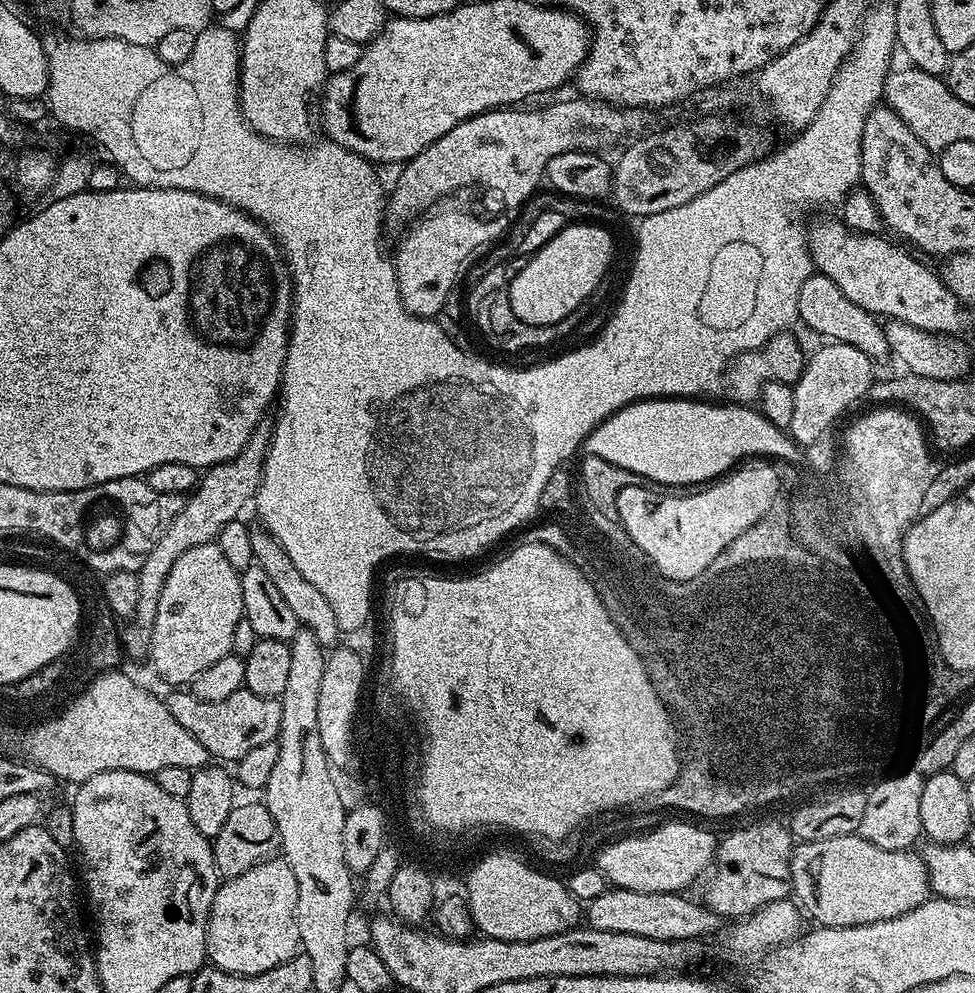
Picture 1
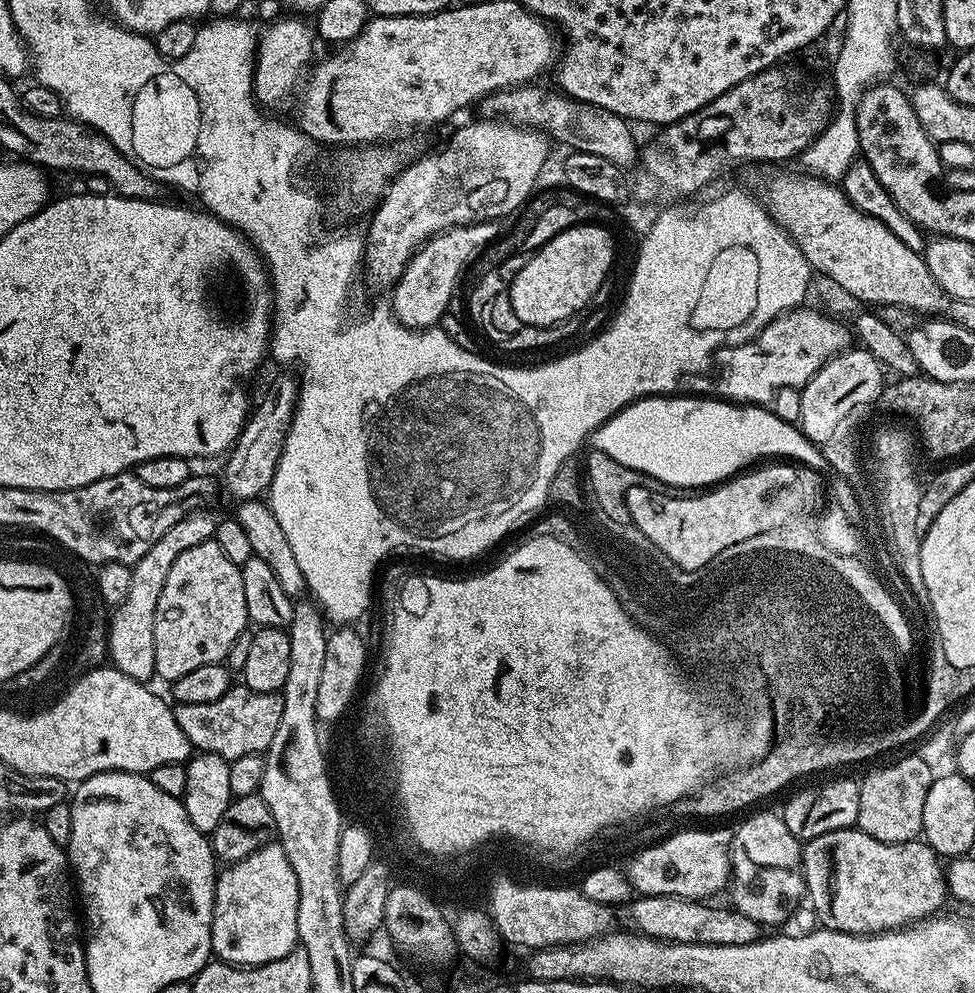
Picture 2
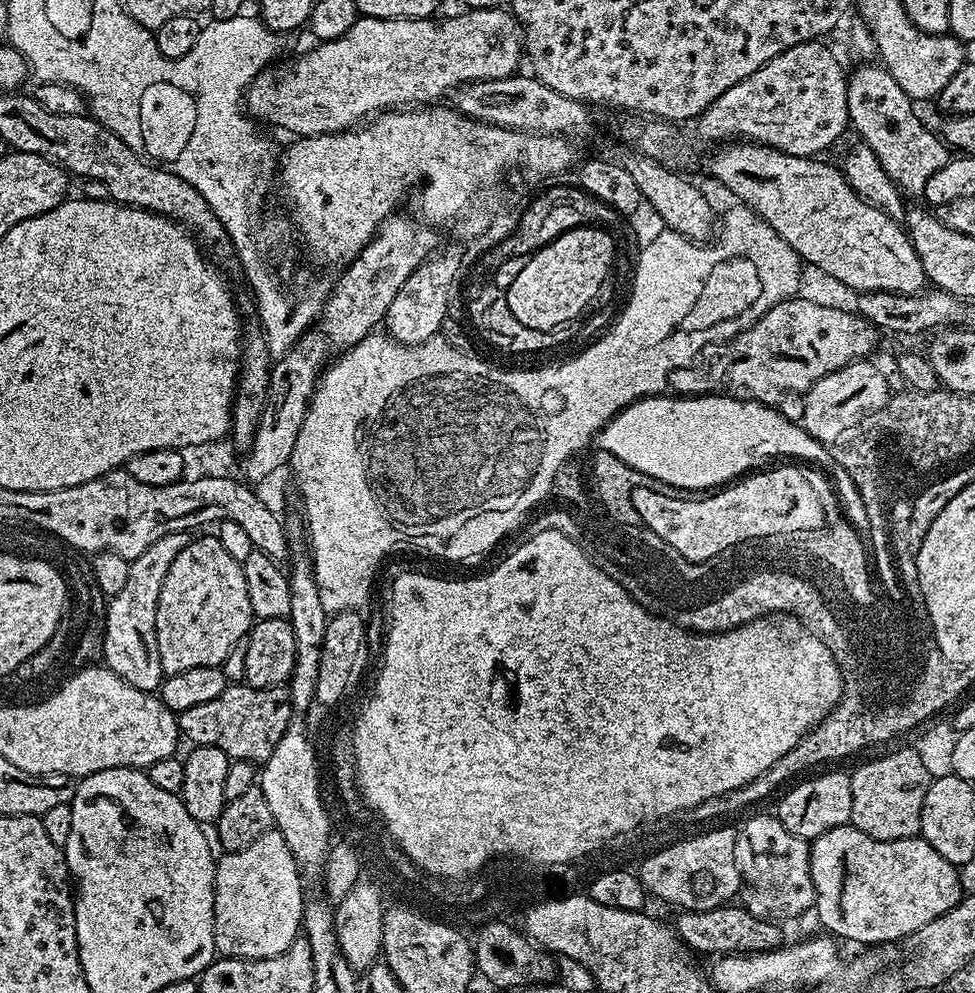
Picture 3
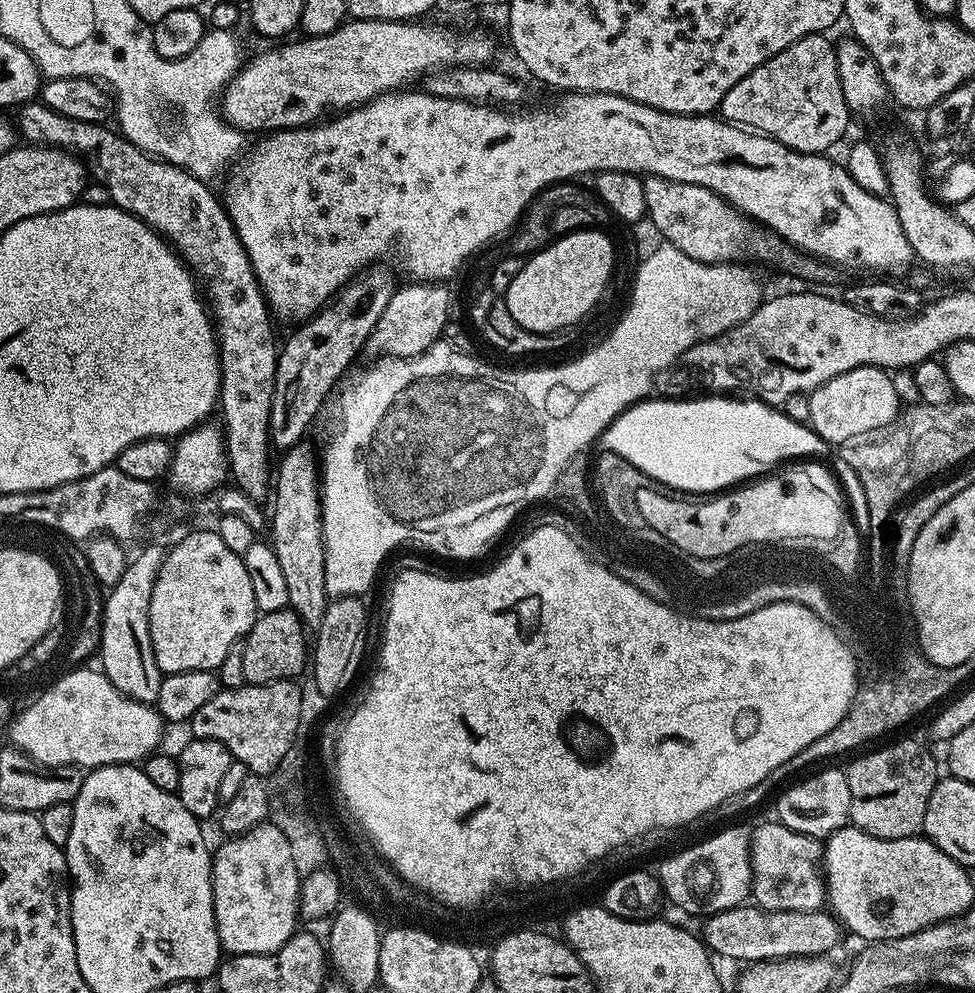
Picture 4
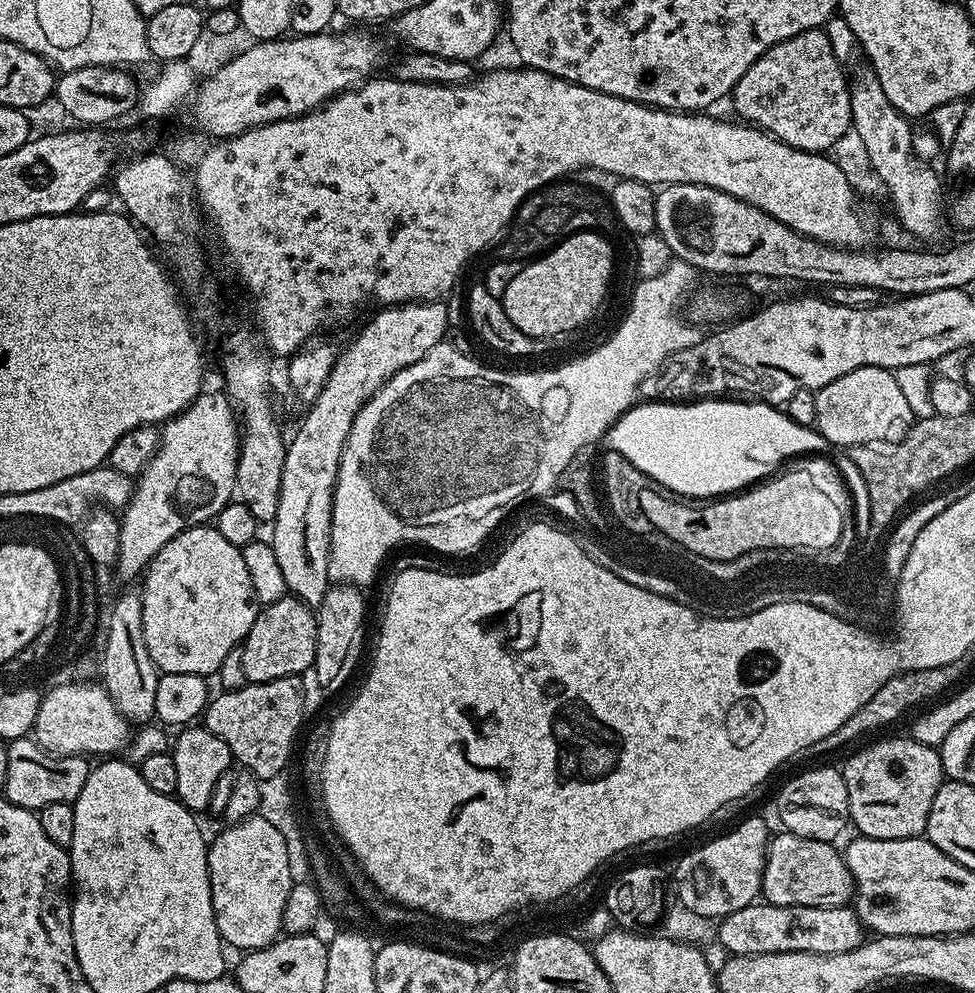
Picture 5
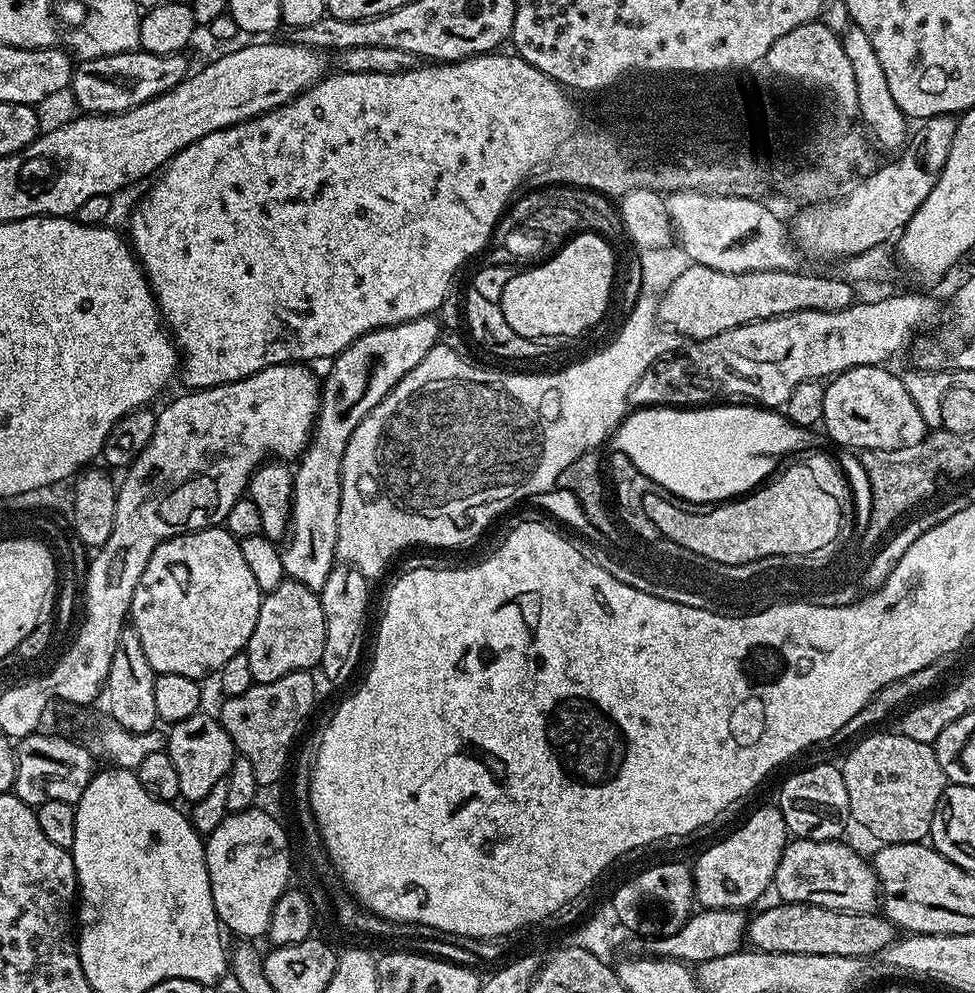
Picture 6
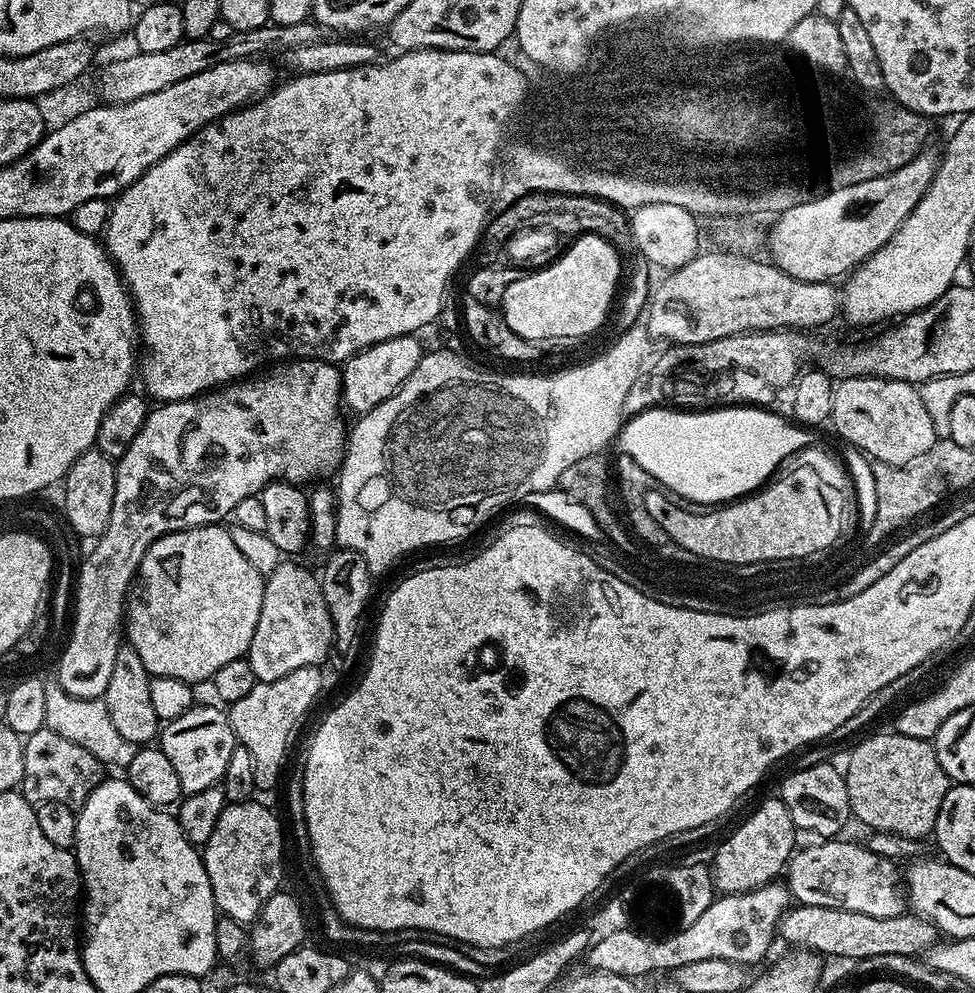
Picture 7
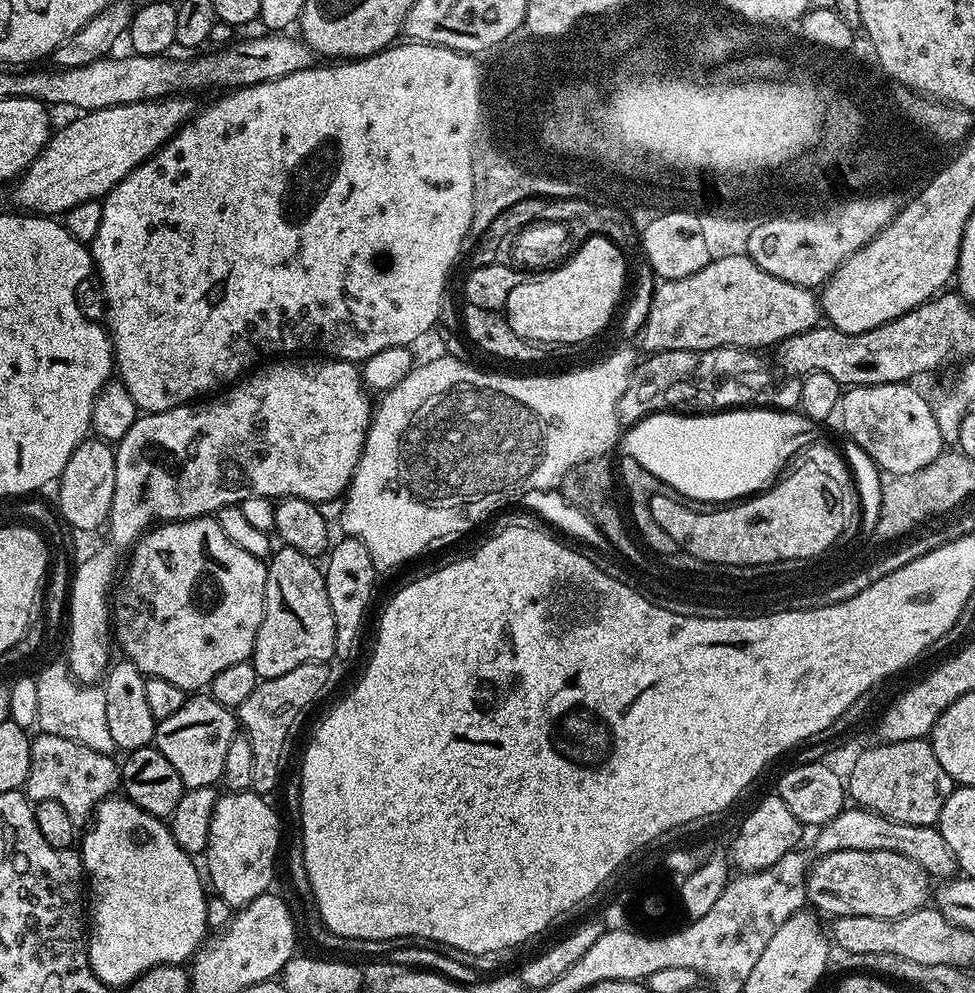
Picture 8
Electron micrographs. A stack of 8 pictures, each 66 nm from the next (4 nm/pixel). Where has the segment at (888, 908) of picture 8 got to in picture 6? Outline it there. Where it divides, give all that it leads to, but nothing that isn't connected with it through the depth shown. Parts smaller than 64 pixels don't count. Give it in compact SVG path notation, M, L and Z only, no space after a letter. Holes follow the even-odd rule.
M789 839L778 862L774 892L789 904L813 904L843 912L872 912L881 899L875 867L840 840Z

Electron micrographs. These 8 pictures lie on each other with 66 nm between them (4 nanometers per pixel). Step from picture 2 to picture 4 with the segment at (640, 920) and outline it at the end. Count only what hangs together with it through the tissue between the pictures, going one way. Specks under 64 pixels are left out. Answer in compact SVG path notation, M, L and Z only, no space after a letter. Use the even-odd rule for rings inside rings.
M741 906L715 912L703 921L702 939L709 953L728 960L788 960L791 956L824 956L840 944L842 925L831 911L767 912L764 908Z

